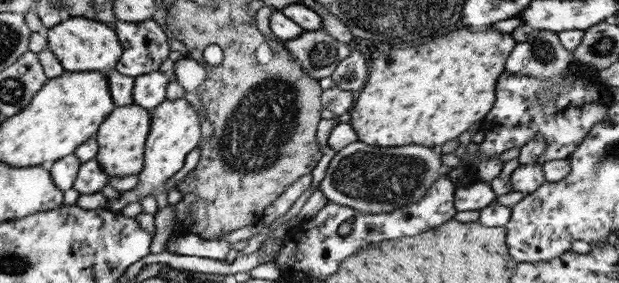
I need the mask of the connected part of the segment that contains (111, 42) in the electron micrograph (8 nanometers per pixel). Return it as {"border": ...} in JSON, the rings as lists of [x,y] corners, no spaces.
{"border":[[[81,16],[61,21],[44,31],[48,49],[60,60],[66,72],[103,72],[114,68],[122,55],[121,41],[111,25],[93,21]]]}

